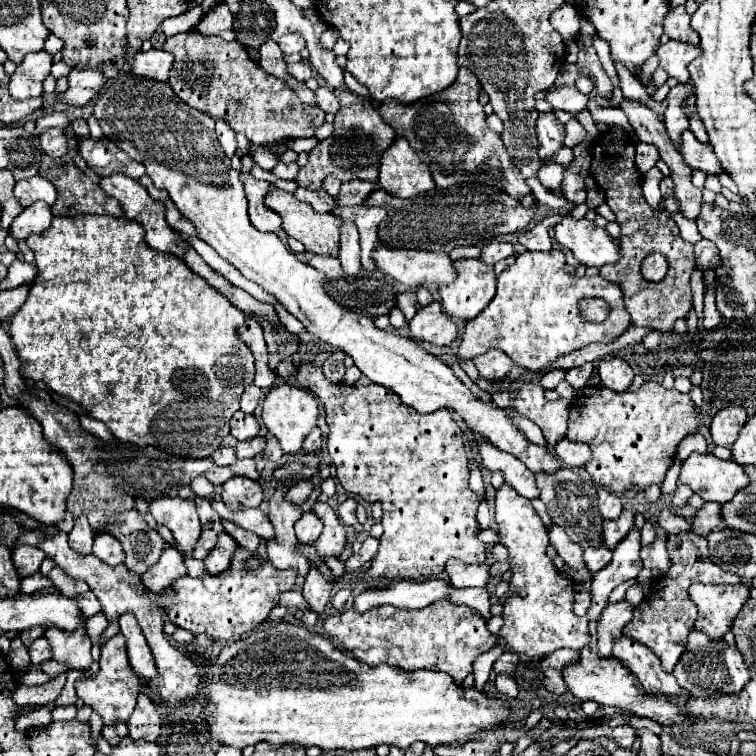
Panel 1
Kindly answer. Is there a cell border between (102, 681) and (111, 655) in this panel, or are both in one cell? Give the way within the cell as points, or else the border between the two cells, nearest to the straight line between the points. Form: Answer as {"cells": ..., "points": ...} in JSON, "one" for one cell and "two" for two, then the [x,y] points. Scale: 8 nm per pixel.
{"cells":"one","points":[[108,670]]}

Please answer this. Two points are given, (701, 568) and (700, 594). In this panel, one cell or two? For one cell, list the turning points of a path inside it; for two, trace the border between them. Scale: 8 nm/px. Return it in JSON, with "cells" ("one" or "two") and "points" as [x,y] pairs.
{"cells":"two","points":[[694,629],[698,608],[689,596],[690,587],[696,583],[733,585],[739,584],[742,581]]}

